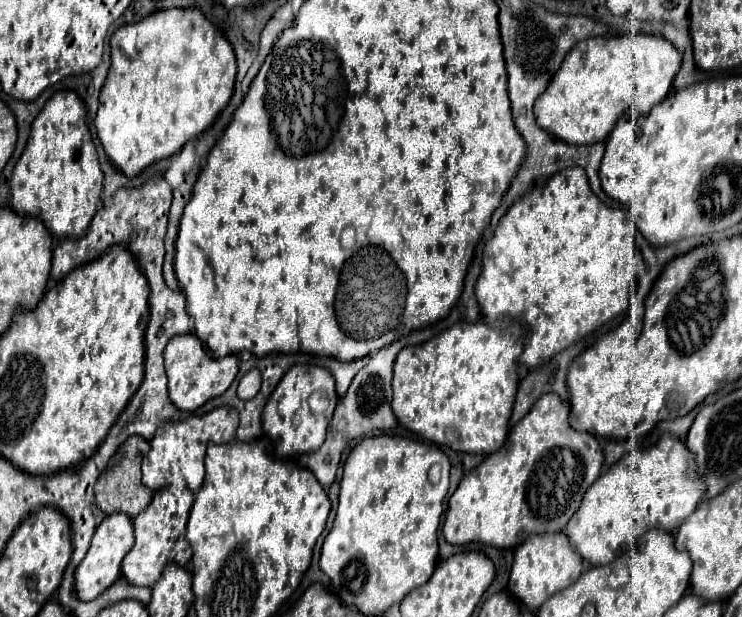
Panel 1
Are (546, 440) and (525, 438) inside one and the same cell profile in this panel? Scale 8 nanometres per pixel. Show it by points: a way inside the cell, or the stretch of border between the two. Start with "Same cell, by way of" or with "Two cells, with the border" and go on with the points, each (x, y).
Same cell, by way of (542, 444)

